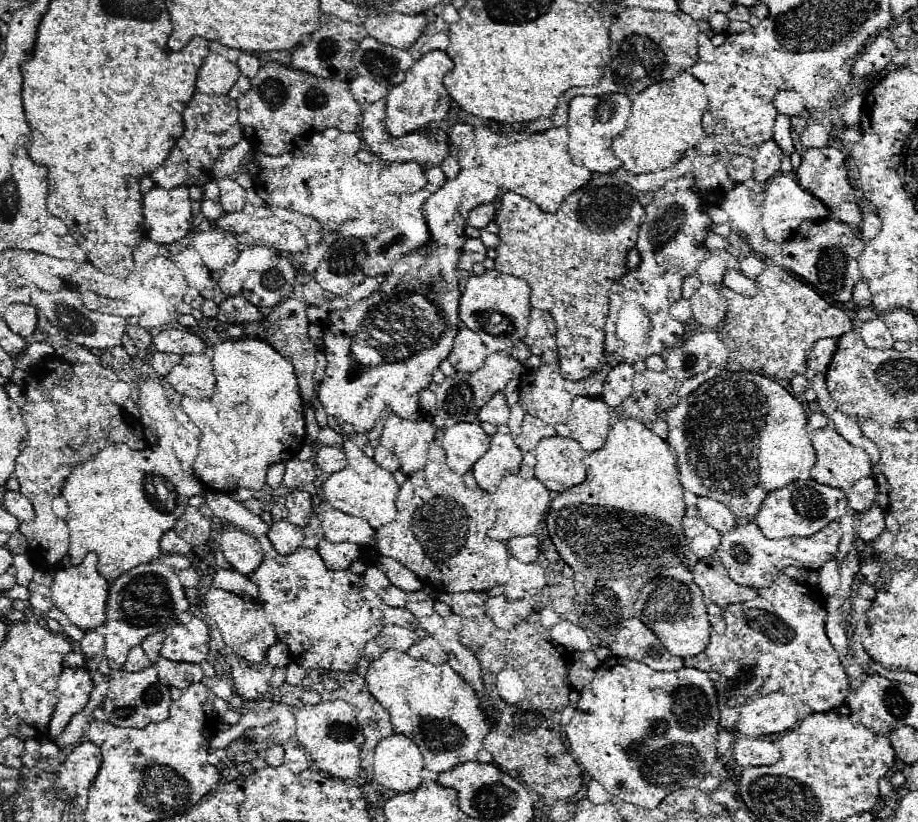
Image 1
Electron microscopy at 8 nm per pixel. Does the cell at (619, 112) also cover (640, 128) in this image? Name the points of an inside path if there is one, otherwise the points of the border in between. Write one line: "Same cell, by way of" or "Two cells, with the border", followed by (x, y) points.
Two cells, with the border (620, 168), (621, 161), (613, 155), (611, 145), (631, 125), (631, 113), (633, 113), (631, 97)

